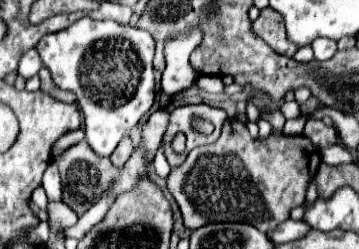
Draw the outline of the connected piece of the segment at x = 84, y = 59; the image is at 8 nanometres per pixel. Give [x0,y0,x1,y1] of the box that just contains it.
[38,18,154,156]

